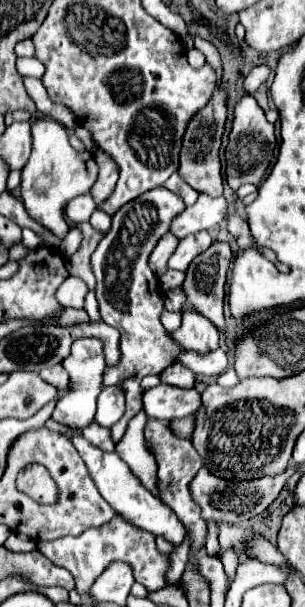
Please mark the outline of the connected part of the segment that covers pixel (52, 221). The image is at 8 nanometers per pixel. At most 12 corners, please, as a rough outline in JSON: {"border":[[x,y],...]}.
{"border":[[53,119],[31,127],[21,199],[65,239],[65,205],[91,191],[97,163]]}

